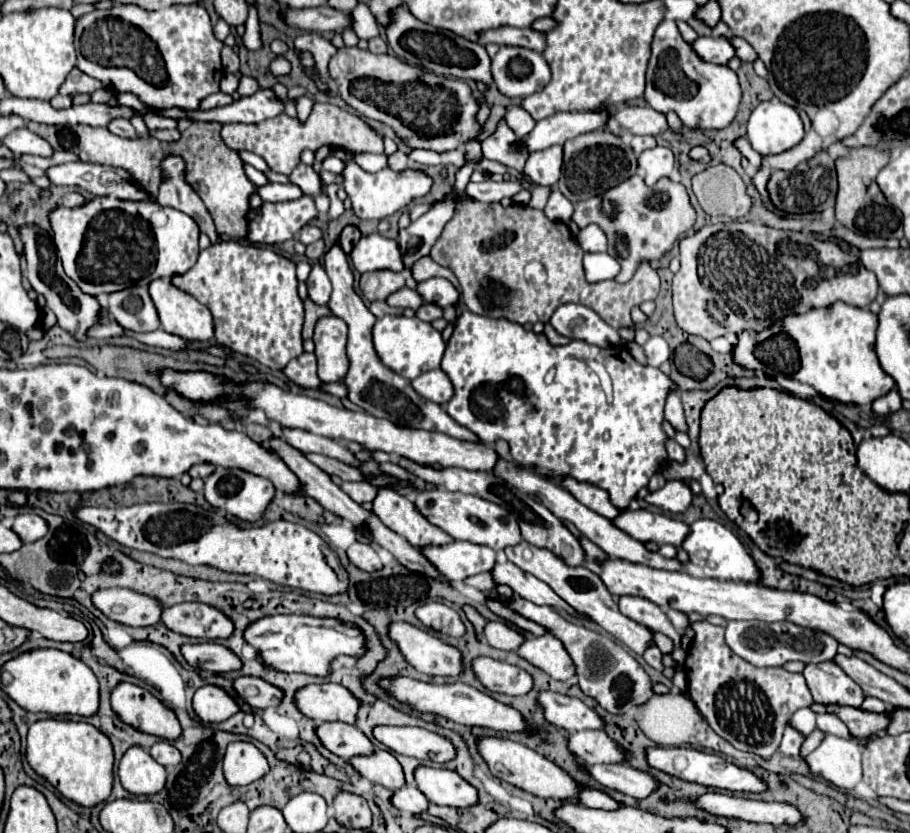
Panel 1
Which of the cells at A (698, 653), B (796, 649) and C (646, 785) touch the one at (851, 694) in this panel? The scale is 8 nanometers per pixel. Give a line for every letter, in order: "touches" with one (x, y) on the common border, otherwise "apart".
A: touches (807, 686)
B: touches (819, 663)
C: apart

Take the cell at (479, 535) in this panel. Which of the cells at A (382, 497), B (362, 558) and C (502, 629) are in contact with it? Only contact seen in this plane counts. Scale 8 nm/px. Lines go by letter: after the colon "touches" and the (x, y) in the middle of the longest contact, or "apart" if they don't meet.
A: touches (429, 520)
B: apart
C: apart

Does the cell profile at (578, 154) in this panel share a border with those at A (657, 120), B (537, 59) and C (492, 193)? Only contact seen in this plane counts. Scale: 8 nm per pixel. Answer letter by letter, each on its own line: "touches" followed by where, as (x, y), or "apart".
A: touches (615, 133)
B: apart
C: apart

